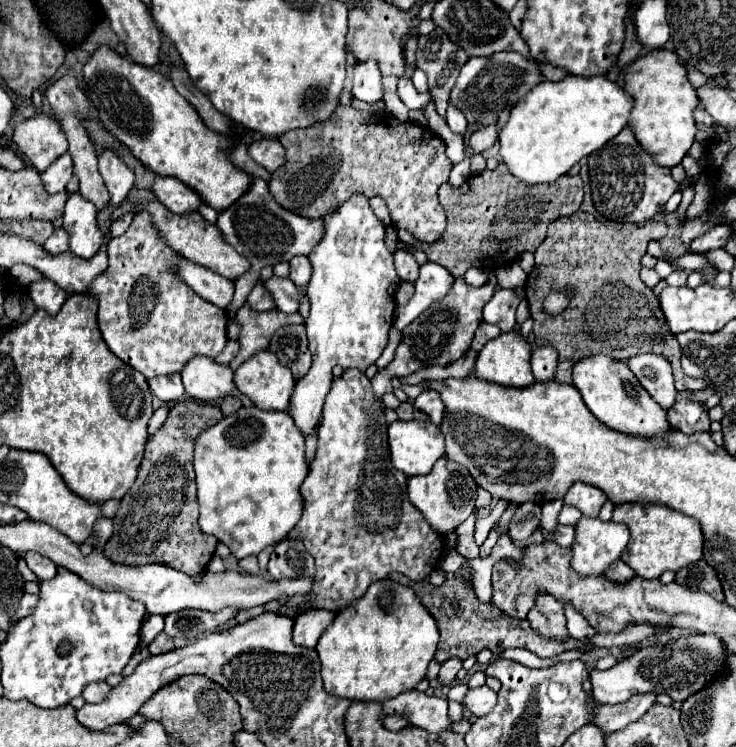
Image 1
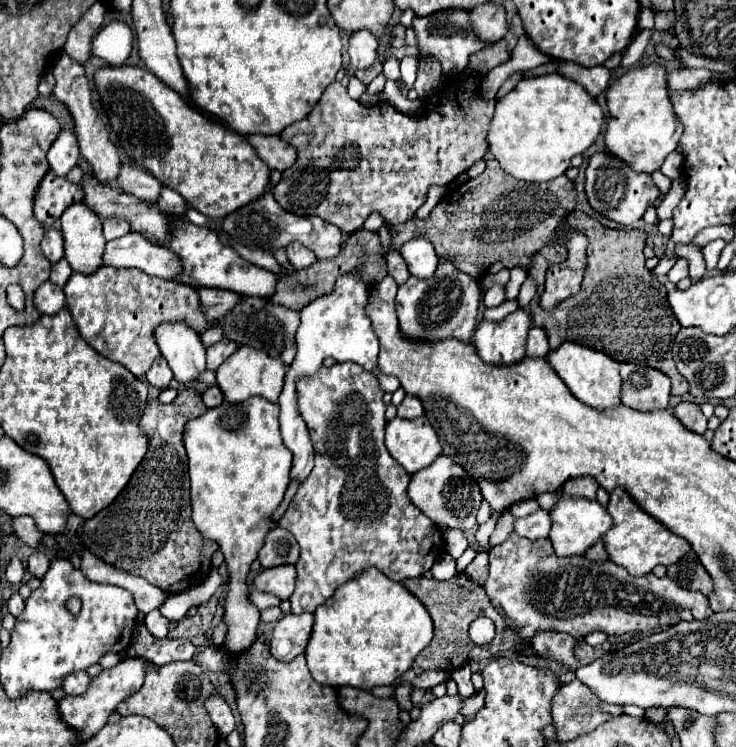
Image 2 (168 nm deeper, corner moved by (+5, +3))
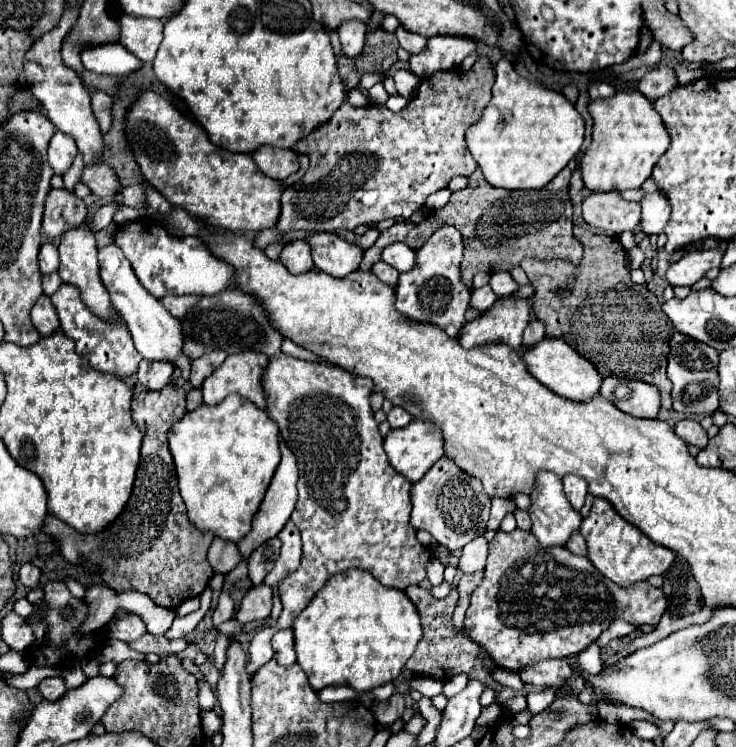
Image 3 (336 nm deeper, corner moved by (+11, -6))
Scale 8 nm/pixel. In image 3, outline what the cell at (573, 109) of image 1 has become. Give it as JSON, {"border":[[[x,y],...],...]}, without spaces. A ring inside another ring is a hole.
{"border":[[[502,58],[494,66],[494,70],[496,70],[496,82],[492,88],[492,100],[486,106],[480,122],[476,122],[466,132],[468,150],[478,162],[484,178],[488,178],[492,186],[510,188],[510,190],[546,186],[580,152],[586,134],[586,122],[576,110],[576,106],[564,94],[548,90],[540,84],[532,84],[526,78],[518,76],[506,58]]]}

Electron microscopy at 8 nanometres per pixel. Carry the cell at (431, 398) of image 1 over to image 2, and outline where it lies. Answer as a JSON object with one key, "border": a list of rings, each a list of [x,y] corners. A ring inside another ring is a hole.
{"border":[[[406,395],[406,399],[398,405],[398,417],[404,417],[404,419],[416,419],[424,413],[422,409],[422,403],[418,397],[412,397],[412,395]]]}

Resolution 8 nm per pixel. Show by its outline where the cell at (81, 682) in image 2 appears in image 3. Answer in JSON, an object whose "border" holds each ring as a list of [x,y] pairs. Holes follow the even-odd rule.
{"border":[[[46,678],[38,684],[38,690],[46,700],[58,700],[66,694],[68,688],[66,688],[64,678]]]}

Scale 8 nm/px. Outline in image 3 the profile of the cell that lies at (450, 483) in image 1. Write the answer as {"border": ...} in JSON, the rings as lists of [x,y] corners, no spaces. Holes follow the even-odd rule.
{"border":[[[440,458],[424,474],[424,478],[412,486],[410,502],[412,502],[410,524],[416,530],[428,530],[440,544],[448,546],[452,552],[460,552],[472,538],[486,532],[490,512],[488,494],[484,494],[478,478],[470,478],[470,474],[458,470],[458,466],[448,458]],[[440,490],[442,490],[442,512],[438,508]]]}

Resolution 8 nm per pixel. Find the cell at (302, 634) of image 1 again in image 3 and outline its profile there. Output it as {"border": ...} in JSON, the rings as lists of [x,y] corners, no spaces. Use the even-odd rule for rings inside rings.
{"border":[[[292,628],[278,630],[272,636],[272,648],[274,648],[274,660],[280,666],[292,666],[296,664],[296,652],[294,652],[294,632]]]}

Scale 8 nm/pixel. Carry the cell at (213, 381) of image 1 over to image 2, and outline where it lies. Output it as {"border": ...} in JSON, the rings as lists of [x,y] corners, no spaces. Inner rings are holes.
{"border":[[[184,321],[158,325],[158,329],[154,329],[154,341],[174,371],[176,381],[190,385],[198,373],[206,369],[206,349],[200,343],[200,335]]]}

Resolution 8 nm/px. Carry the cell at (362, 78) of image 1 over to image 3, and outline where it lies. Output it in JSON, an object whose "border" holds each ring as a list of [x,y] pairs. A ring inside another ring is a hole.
{"border":[[[346,22],[338,30],[342,50],[348,58],[356,58],[364,50],[364,38],[366,38],[366,26],[362,22]]]}

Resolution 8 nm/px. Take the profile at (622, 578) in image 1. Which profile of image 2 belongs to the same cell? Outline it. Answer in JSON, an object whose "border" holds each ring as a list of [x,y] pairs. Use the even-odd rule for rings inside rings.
{"border":[[[596,541],[596,543],[590,547],[590,551],[586,551],[584,555],[586,555],[588,559],[592,559],[592,561],[606,561],[606,559],[608,559],[608,553],[606,553],[602,541]]]}

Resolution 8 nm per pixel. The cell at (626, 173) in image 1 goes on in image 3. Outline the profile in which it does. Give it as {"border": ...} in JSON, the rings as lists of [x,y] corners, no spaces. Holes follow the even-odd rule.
{"border":[[[616,190],[590,192],[582,200],[582,216],[590,226],[620,236],[640,224],[640,204],[624,200]]]}

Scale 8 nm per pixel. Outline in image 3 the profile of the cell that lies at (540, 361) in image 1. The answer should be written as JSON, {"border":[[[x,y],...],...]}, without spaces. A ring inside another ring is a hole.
{"border":[[[532,320],[524,330],[524,348],[534,348],[544,338],[544,324],[540,320]]]}

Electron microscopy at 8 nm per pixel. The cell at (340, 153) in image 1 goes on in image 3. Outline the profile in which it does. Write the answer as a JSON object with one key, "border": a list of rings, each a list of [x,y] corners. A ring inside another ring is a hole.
{"border":[[[480,56],[468,72],[456,68],[424,78],[414,100],[410,100],[402,112],[394,114],[386,106],[374,104],[354,108],[348,102],[342,102],[328,122],[320,124],[292,146],[296,154],[306,154],[310,158],[310,166],[302,180],[282,192],[282,210],[276,228],[280,232],[314,230],[336,234],[340,230],[352,232],[360,224],[376,226],[382,220],[398,216],[408,220],[426,204],[430,194],[448,188],[448,182],[454,176],[470,176],[476,170],[478,164],[466,146],[466,130],[480,120],[484,108],[490,104],[492,86],[494,66],[486,56]]]}

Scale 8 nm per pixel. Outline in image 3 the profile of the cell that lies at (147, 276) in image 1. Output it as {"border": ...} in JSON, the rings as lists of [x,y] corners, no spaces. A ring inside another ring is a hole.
{"border":[[[62,284],[56,290],[56,294],[52,294],[52,304],[58,310],[62,332],[76,342],[76,352],[84,360],[88,360],[92,368],[100,370],[102,374],[112,374],[118,378],[136,374],[142,358],[140,358],[138,350],[134,348],[132,336],[128,334],[128,326],[126,326],[122,314],[118,314],[114,310],[116,316],[112,320],[104,320],[104,318],[96,316],[88,306],[84,306],[84,302],[80,298],[80,290],[72,284]]]}

